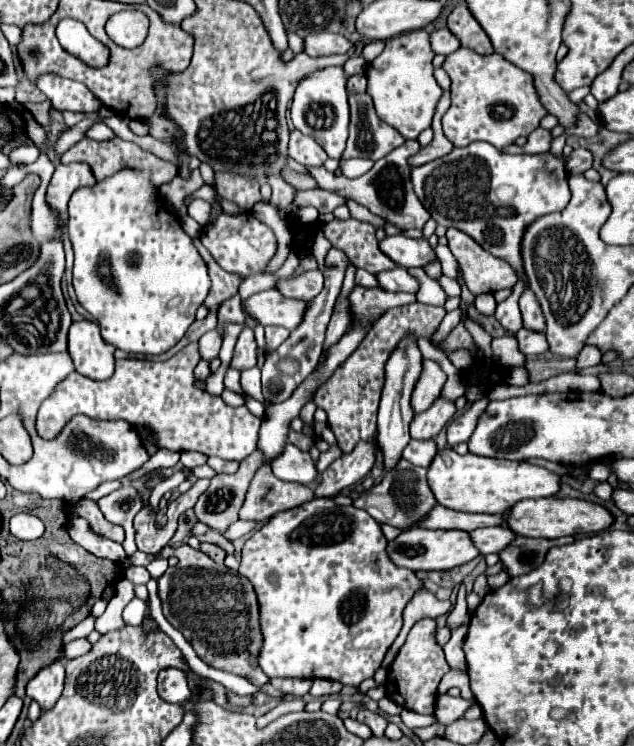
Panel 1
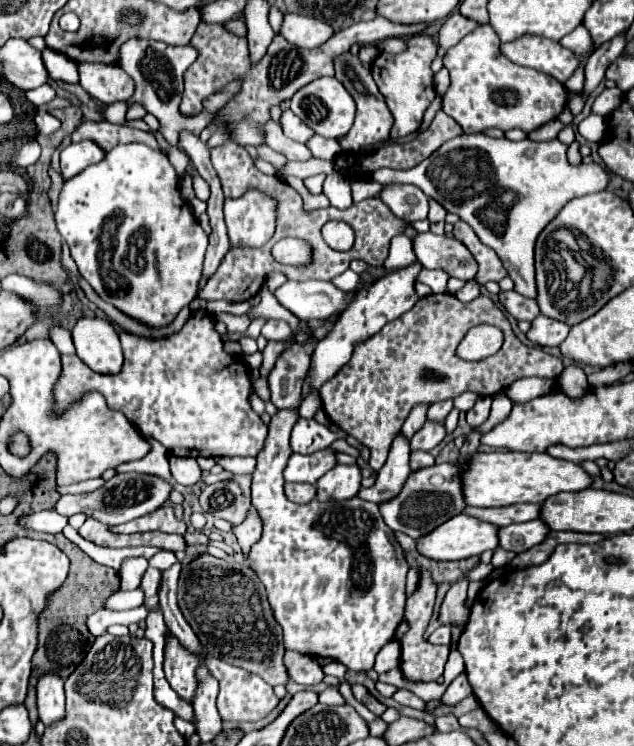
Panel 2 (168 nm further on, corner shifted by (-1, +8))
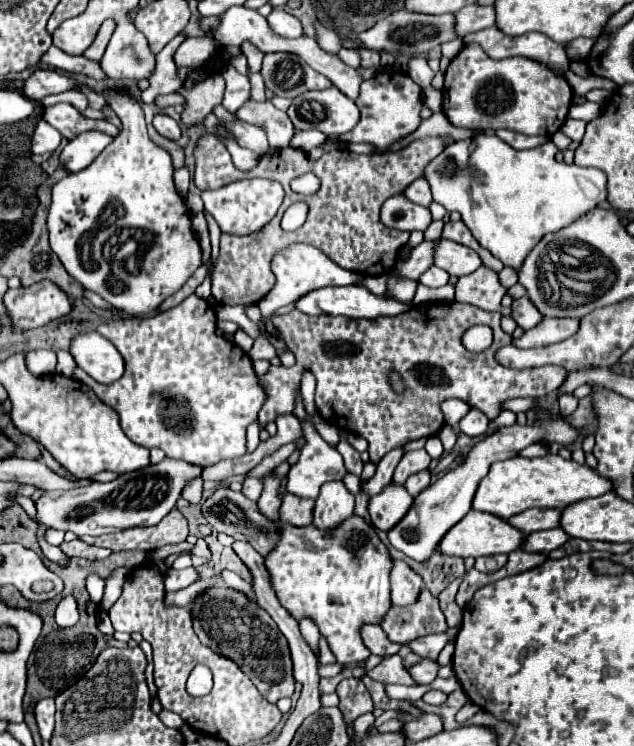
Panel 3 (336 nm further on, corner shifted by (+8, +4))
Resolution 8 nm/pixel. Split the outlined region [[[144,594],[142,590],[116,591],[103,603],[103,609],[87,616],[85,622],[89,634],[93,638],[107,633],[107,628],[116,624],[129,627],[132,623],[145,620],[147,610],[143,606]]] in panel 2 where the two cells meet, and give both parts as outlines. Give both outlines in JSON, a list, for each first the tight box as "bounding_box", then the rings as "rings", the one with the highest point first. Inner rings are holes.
[{"bounding_box":[103,590,144,611],"rings":[[[142,590],[116,591],[103,603],[103,609],[126,611],[143,605],[144,594]]]},{"bounding_box":[85,605,147,639],"rings":[[[143,605],[126,611],[101,609],[93,612],[93,615],[87,616],[85,624],[87,629],[89,629],[89,634],[96,639],[107,633],[106,631],[109,626],[124,624],[129,627],[132,623],[145,620],[146,616],[147,610]]]}]

